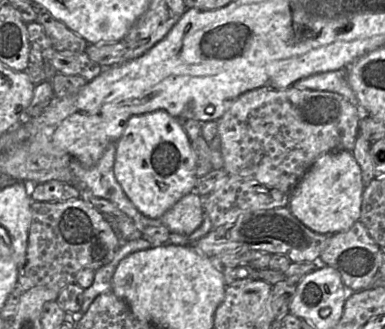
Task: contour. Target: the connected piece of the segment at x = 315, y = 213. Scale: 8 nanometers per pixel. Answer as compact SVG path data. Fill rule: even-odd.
M351 151L321 155L304 173L289 196L288 208L306 227L320 234L346 231L360 219L364 191L361 168Z

